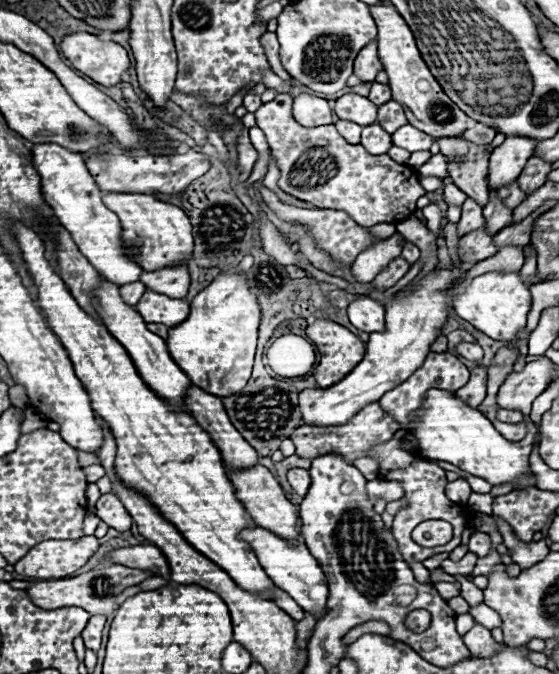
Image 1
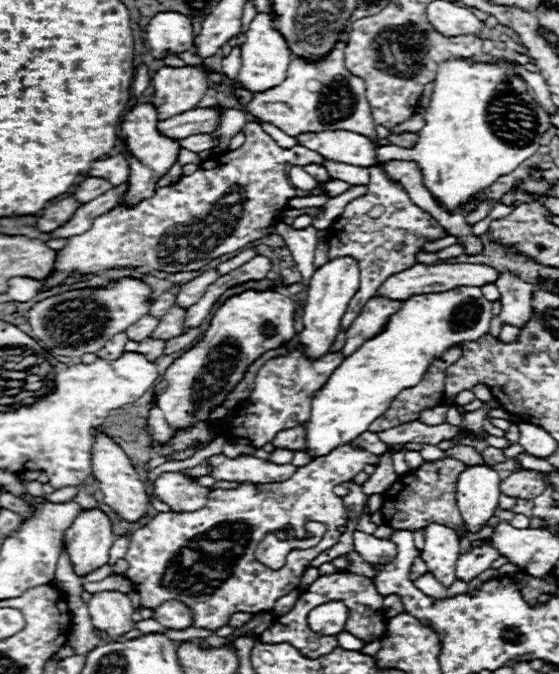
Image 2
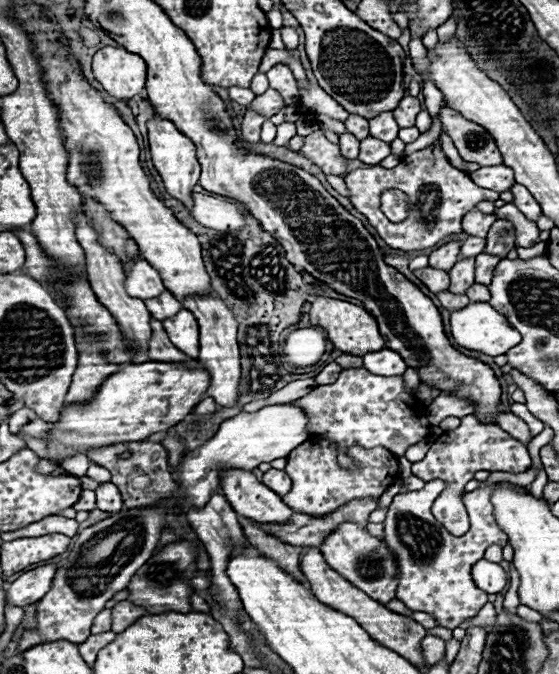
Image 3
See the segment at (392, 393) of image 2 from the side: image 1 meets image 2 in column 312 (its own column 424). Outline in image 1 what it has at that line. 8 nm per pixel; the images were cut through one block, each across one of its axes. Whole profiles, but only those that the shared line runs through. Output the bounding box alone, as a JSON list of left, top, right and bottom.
[408,390,536,488]

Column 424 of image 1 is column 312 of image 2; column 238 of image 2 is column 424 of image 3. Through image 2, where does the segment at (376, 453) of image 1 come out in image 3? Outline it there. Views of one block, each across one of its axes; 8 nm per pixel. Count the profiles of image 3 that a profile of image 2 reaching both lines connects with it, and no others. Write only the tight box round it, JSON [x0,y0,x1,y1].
[384,480,506,630]

